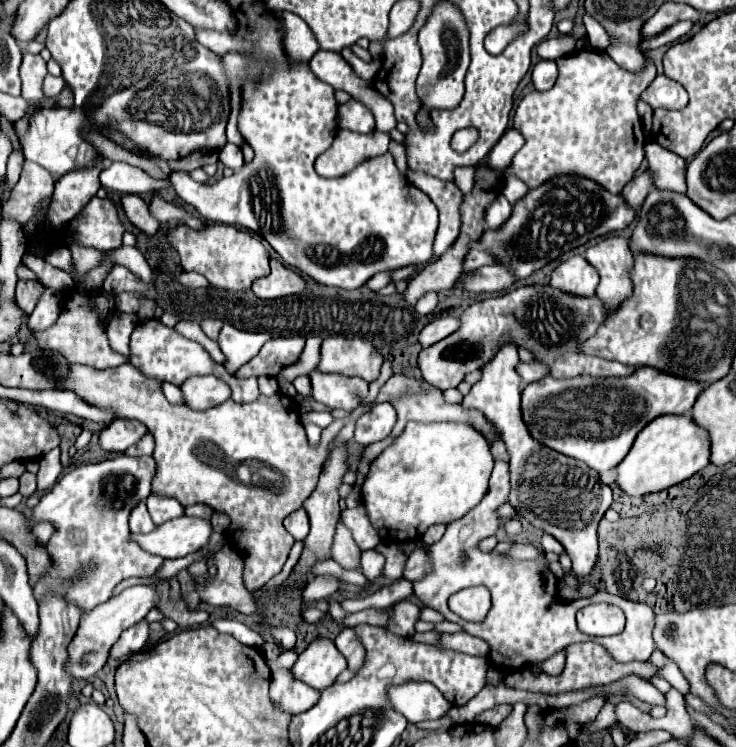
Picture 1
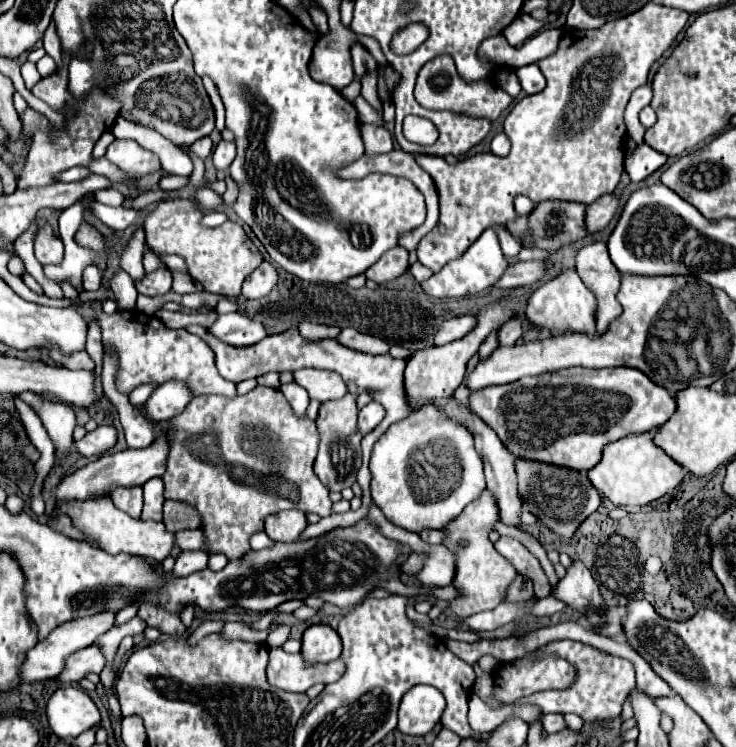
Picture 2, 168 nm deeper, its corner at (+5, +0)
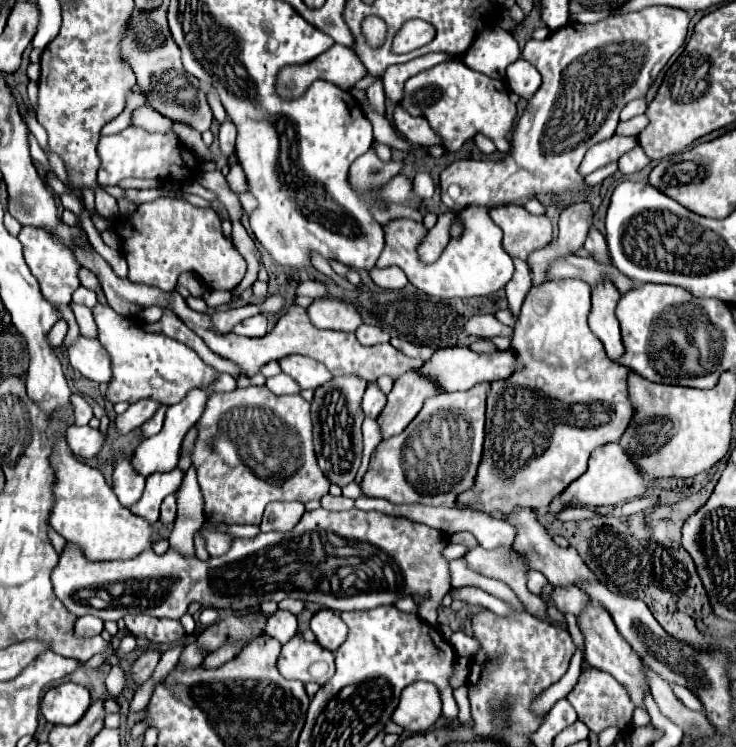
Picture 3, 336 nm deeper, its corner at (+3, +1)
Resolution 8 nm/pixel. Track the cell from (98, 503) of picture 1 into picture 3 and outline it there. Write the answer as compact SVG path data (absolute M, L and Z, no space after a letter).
M219 375L209 387L201 387L197 391L189 391L189 395L185 395L185 399L181 399L183 403L177 403L177 405L171 405L167 409L167 415L165 415L165 423L163 423L163 429L145 439L137 451L133 453L133 467L137 473L141 473L143 477L149 477L151 473L155 471L171 471L177 467L177 461L179 461L179 449L181 449L181 441L185 437L185 433L199 421L199 417L203 415L205 411L205 405L207 405L207 399L209 395L213 393L223 393L223 391L233 391L235 389L235 379L231 375Z

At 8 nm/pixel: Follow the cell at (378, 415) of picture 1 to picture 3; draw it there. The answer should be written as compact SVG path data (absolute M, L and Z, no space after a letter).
M371 381L367 385L367 391L365 391L365 397L363 397L363 413L371 419L377 419L377 415L381 413L381 409L385 407L387 403L387 397L385 393L379 389L379 385L375 381Z

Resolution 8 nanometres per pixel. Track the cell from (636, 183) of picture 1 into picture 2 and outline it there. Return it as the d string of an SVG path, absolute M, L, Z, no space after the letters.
M607 194L595 200L595 204L587 208L587 230L591 232L603 230L613 220L617 206L619 206L619 198L615 194Z

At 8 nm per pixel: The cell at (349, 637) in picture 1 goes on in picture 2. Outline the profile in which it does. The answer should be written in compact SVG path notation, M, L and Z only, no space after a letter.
M281 648L269 650L269 666L267 680L271 686L287 690L287 692L307 692L317 682L333 683L345 672L343 660L335 660L329 664L309 666L305 664L301 654L287 654Z

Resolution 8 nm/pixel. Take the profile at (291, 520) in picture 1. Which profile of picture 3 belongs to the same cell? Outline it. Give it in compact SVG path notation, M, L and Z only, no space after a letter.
M297 501L269 503L269 507L265 507L259 529L261 531L289 531L297 525L303 513L305 513L305 507L303 503L297 503Z

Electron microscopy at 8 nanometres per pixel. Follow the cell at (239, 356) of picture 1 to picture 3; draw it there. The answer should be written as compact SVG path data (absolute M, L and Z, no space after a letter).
M253 315L245 321L241 321L233 333L237 335L245 335L245 337L263 337L267 333L267 317L265 315Z

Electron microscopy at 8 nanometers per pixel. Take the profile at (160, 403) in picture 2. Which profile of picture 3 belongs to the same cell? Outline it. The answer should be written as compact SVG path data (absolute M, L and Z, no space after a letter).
M143 399L143 401L133 403L125 413L121 413L121 415L115 417L115 431L119 435L127 435L129 431L139 429L147 419L153 417L153 413L157 411L159 405L161 403L151 401L151 399Z

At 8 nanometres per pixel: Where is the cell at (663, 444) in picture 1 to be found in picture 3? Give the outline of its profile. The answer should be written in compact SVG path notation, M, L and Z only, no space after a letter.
M607 443L593 451L589 457L589 469L575 479L563 493L561 493L561 505L585 505L585 507L599 507L599 505L619 505L627 503L635 497L643 497L647 489L647 479L637 471L637 465L629 459L629 455L621 449L619 443Z

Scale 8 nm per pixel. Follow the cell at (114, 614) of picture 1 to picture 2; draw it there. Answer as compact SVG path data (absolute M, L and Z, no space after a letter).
M97 612L93 616L75 618L75 620L67 622L67 624L61 624L45 640L37 642L37 646L27 652L27 658L25 658L25 664L23 664L23 672L21 672L23 682L37 682L37 680L53 680L53 678L57 678L65 668L67 656L71 656L77 650L83 650L83 648L91 646L93 642L97 642L99 636L103 636L113 626L115 626L115 612Z

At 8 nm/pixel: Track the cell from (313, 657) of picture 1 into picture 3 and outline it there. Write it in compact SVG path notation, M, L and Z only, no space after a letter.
M319 609L311 619L311 629L317 635L321 647L335 651L347 639L347 627L337 611Z

